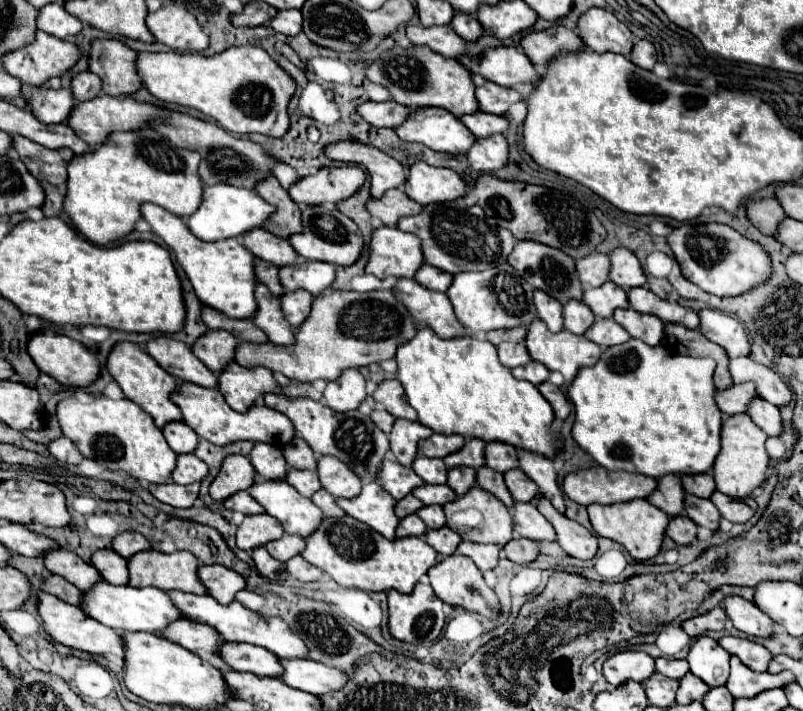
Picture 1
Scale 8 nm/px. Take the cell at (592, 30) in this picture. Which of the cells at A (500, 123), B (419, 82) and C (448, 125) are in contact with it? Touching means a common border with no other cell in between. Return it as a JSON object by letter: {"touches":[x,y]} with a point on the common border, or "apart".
{"A":"apart","B":"apart","C":"apart"}

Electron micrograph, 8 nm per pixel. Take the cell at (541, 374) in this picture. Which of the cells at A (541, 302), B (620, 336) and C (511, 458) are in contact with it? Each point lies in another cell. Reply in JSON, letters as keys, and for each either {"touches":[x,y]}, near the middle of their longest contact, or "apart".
{"A":"apart","B":"apart","C":"apart"}

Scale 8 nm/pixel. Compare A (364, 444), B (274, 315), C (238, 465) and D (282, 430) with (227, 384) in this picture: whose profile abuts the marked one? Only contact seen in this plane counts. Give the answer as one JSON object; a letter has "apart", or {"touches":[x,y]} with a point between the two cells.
{"A":{"touches":[271,393]},"B":"apart","C":"apart","D":{"touches":[232,407]}}

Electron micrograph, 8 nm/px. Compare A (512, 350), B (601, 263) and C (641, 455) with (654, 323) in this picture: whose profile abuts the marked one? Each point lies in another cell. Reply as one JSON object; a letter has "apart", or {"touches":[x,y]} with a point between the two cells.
{"A":"apart","B":"apart","C":{"touches":[645,342]}}

